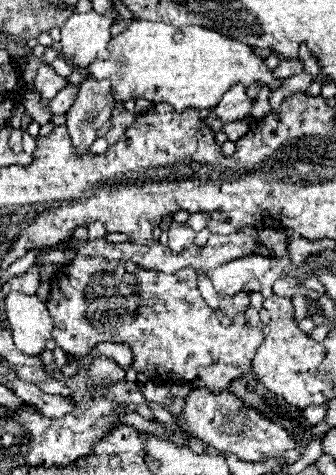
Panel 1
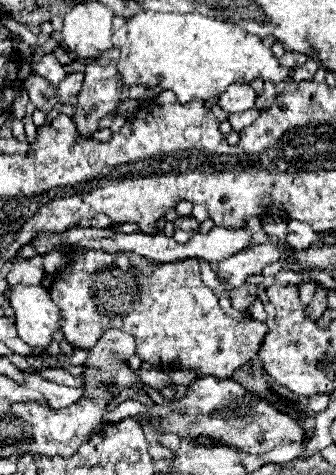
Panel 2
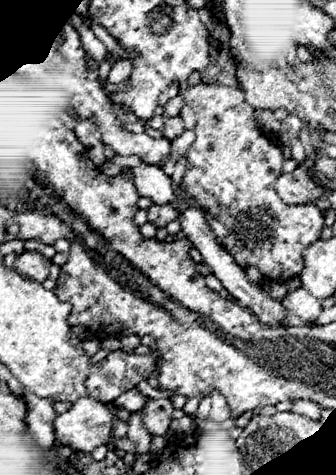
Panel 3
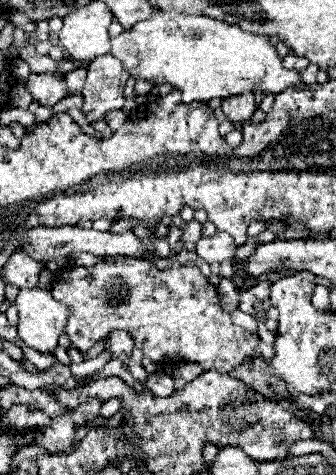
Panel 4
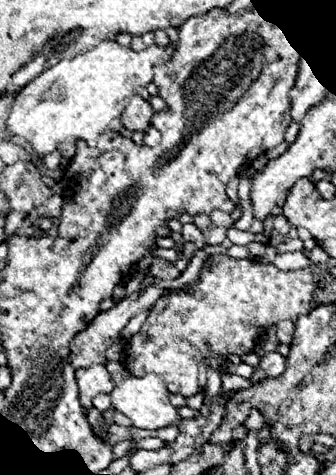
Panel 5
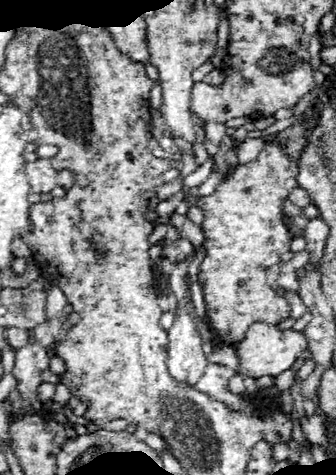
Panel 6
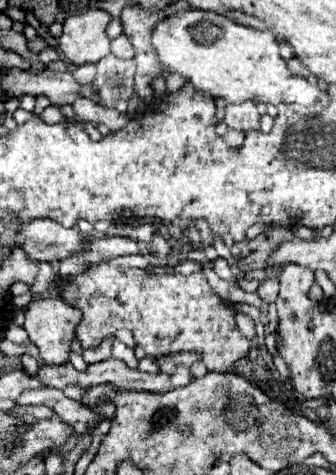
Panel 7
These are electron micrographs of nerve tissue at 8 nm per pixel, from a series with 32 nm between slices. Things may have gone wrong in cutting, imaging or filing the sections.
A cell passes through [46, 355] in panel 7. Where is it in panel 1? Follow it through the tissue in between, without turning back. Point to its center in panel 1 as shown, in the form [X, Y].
[32, 324]

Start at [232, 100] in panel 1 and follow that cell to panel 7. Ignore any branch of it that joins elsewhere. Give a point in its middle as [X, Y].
[244, 117]

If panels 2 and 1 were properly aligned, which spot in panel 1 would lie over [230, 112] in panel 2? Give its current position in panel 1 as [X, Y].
[227, 123]

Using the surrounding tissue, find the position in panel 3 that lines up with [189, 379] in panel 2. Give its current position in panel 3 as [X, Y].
[268, 112]

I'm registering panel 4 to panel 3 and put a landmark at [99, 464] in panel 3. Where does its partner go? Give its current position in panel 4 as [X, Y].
[49, 15]

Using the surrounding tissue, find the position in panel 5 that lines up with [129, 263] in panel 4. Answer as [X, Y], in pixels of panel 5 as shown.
[165, 300]

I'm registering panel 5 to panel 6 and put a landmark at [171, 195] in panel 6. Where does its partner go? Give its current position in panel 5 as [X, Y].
[207, 229]

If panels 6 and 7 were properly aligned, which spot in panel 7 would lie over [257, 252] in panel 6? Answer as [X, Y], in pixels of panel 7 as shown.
[148, 324]

